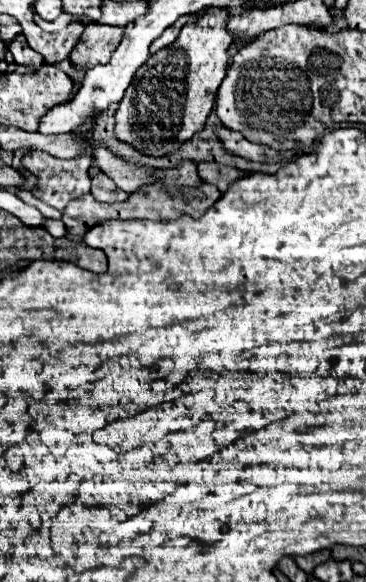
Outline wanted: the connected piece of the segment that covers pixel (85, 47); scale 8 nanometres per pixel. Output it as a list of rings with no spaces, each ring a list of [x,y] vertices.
[[[89,24],[77,48],[73,48],[69,60],[75,64],[75,68],[93,68],[95,64],[109,62],[109,56],[121,44],[123,40],[123,28],[121,26],[107,26],[107,24]]]

